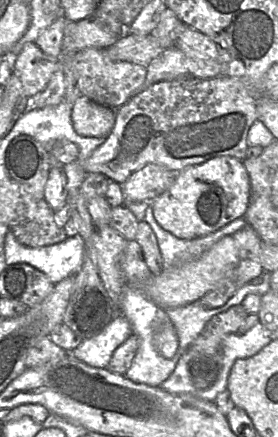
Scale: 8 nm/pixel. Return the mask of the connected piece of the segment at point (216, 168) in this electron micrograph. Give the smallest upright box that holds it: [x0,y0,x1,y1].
[151,156,250,239]

